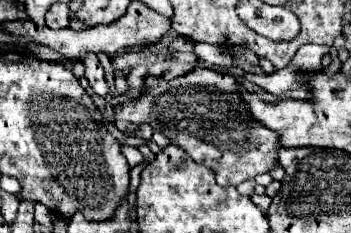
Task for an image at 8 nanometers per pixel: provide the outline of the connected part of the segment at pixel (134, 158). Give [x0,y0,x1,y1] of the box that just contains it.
[121,145,143,168]

